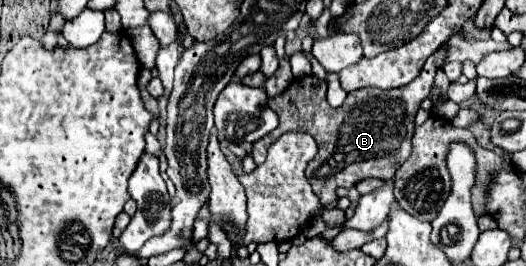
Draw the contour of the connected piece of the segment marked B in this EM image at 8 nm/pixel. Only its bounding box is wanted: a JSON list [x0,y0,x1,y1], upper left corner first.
[251,46,447,206]

